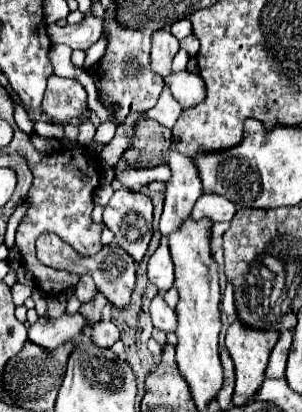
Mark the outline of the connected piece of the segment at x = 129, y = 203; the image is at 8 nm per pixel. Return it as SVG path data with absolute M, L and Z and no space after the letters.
M130 189L114 191L110 203L104 207L104 225L114 233L114 241L126 249L134 261L140 261L152 237L150 197Z

